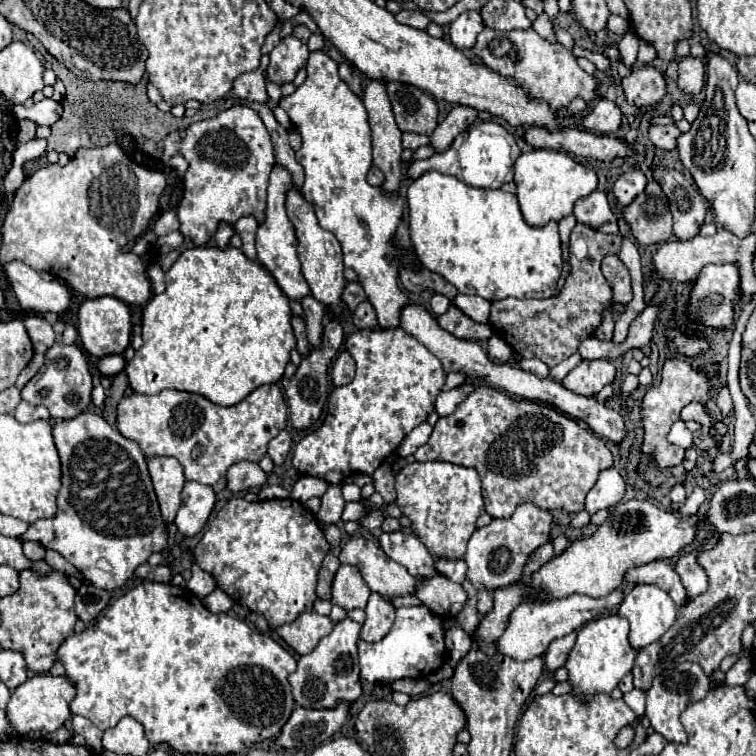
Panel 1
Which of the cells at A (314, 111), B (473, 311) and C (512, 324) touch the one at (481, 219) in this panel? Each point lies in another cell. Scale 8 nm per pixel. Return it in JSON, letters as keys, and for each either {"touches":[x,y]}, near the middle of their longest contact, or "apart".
{"A":{"touches":[405,204]},"B":{"touches":[475,295]},"C":{"touches":[522,298]}}

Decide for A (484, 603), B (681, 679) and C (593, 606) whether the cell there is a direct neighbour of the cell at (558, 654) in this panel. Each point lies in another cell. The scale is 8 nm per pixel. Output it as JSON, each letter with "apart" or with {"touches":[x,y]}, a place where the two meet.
{"A":"apart","B":"apart","C":{"touches":[559,638]}}

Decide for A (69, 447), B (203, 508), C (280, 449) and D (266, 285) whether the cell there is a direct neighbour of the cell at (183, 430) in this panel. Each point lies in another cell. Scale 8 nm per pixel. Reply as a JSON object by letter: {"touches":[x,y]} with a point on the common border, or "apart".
{"A":{"touches":[131,440]},"B":{"touches":[204,484]},"C":{"touches":[272,439]},"D":{"touches":[202,395]}}

